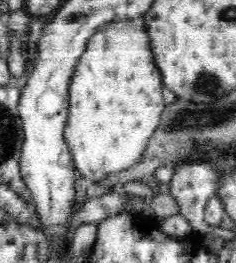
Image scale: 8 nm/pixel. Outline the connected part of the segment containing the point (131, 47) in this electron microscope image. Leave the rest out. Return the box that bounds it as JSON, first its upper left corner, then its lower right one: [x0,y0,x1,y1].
[64,17,166,182]

